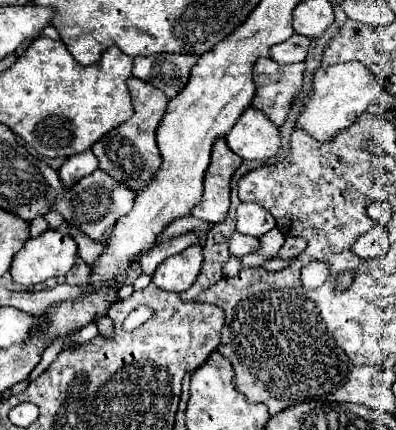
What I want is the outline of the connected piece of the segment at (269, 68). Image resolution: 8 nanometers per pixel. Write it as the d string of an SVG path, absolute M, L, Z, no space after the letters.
M258 58L254 64L256 94L254 108L262 110L276 126L282 126L294 96L302 90L302 72L306 64L278 64L270 58Z

